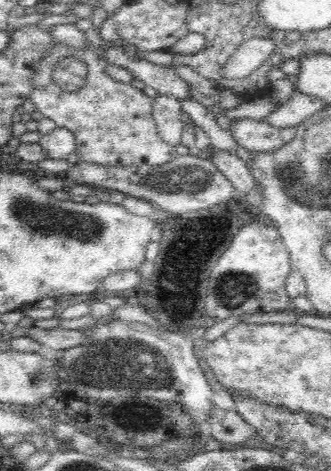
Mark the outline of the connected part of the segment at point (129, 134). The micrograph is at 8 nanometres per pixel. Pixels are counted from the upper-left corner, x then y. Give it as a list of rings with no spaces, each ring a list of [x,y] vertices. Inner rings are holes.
[[[55,43],[36,64],[36,72],[32,74],[32,90],[28,98],[32,100],[36,111],[40,112],[42,117],[49,118],[55,122],[58,128],[67,128],[75,136],[75,152],[78,153],[79,162],[90,162],[100,164],[102,166],[130,166],[130,165],[150,165],[162,166],[171,160],[174,160],[179,154],[175,147],[166,144],[158,134],[155,120],[153,119],[152,106],[154,101],[145,95],[142,90],[138,90],[130,83],[125,84],[116,81],[110,75],[104,72],[104,68],[108,65],[101,54],[106,49],[92,46],[86,48],[70,48],[60,43]],[[62,58],[77,58],[81,64],[85,64],[87,68],[87,79],[85,85],[77,91],[66,91],[60,88],[52,78],[54,66],[62,60]]]

